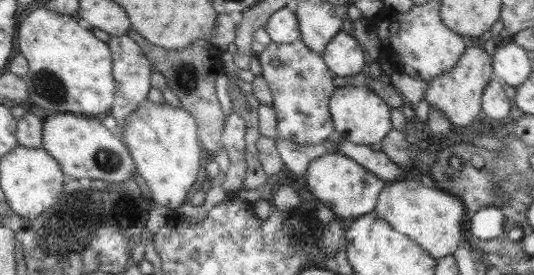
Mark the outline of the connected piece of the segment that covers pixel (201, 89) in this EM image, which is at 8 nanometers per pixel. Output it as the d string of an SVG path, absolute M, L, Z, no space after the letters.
M132 27L128 29L126 35L132 37L142 47L142 52L150 61L151 70L162 72L162 75L166 77L167 86L178 96L182 107L190 115L194 115L198 123L198 136L202 148L206 149L210 156L217 154L217 151L223 147L221 136L225 115L216 95L214 81L218 76L225 74L224 63L221 59L222 50L214 46L210 39L195 40L181 49L166 49L150 43Z

